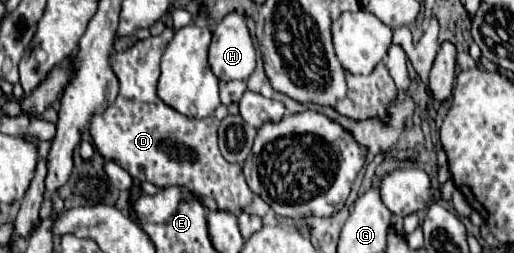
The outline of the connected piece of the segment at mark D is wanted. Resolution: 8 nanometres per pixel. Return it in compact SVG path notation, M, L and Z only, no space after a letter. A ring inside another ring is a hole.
M172 29L158 37L138 41L134 49L124 53L110 53L110 67L118 77L120 91L104 113L90 119L90 135L94 149L108 161L126 169L134 179L148 181L158 189L180 185L186 187L208 211L230 211L232 215L248 213L264 217L268 205L250 191L242 175L242 167L228 163L218 145L218 119L190 119L168 107L156 95L160 77L160 57L172 39Z

